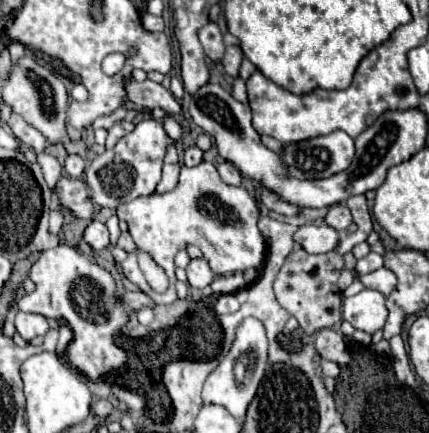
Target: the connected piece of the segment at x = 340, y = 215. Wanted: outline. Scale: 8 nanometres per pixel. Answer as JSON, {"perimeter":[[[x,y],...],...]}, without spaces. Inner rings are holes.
{"perimeter":[[[333,205],[329,207],[329,213],[325,217],[325,223],[331,225],[337,231],[345,231],[351,225],[351,211],[345,205]]]}

